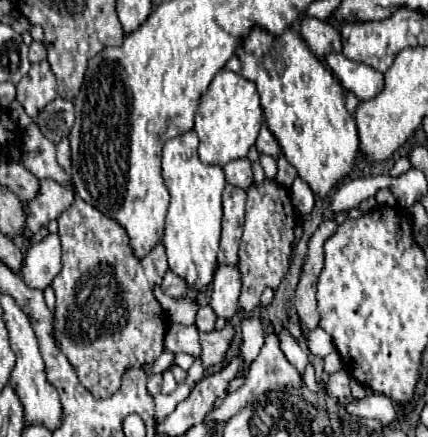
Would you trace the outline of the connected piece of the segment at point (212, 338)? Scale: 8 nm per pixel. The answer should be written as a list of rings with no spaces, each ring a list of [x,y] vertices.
[[[227,324],[221,332],[199,332],[201,336],[201,356],[199,360],[203,362],[203,366],[215,366],[219,362],[223,362],[225,352],[233,340],[233,328],[231,324]]]

